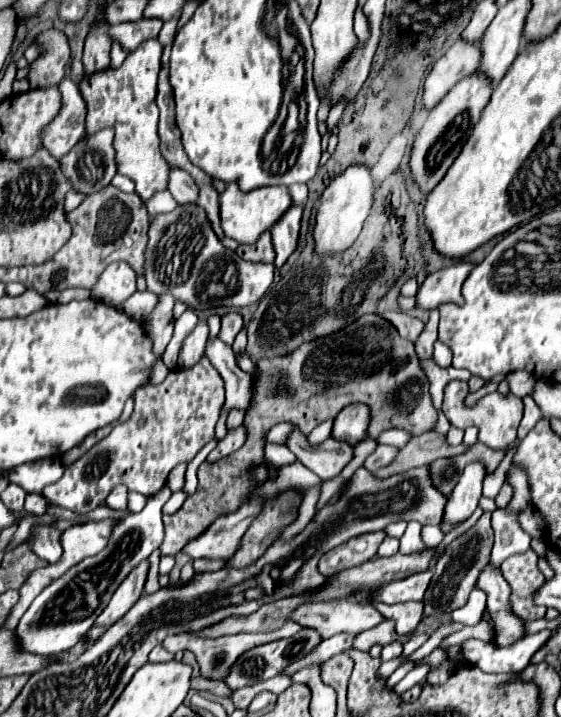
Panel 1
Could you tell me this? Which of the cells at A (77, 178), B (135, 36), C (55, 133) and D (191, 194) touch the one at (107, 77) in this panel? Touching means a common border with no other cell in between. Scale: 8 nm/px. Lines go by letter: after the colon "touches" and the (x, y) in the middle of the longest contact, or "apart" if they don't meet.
A: touches (112, 143)
B: touches (141, 43)
C: touches (86, 106)
D: touches (168, 178)

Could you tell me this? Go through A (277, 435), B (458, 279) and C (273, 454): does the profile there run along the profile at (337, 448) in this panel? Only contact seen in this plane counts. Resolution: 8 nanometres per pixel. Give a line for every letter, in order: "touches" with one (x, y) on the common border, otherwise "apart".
A: touches (290, 435)
B: apart
C: touches (291, 451)

